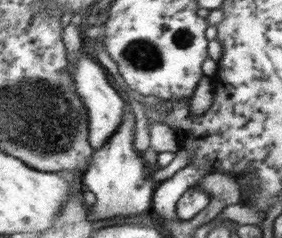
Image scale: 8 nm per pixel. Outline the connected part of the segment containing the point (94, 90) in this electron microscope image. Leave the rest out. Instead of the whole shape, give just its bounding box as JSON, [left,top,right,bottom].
[74,54,126,149]

